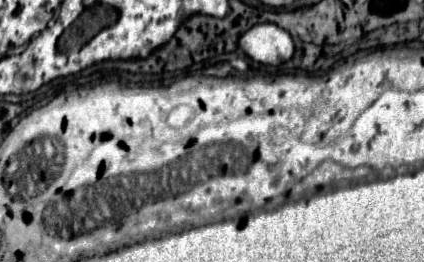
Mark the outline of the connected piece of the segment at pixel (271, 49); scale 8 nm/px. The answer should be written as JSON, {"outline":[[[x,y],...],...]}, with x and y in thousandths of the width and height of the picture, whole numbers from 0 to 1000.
{"outline":[[[611,88],[578,118],[564,141],[564,187],[597,233],[625,248],[663,248],[682,233],[696,195],[686,134],[644,88]]]}

